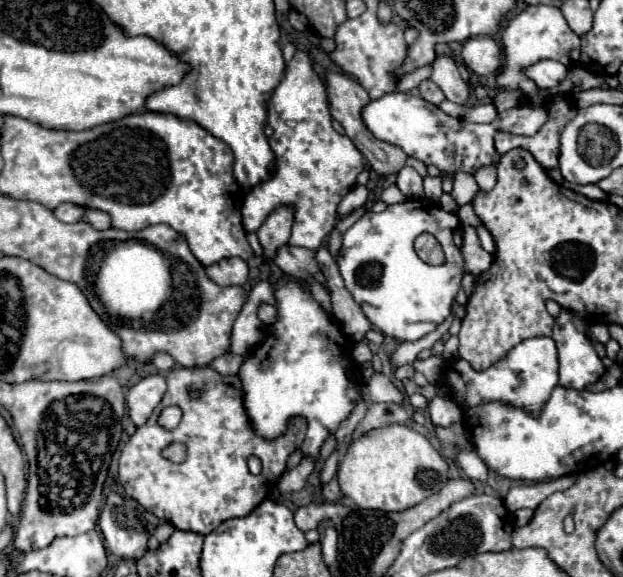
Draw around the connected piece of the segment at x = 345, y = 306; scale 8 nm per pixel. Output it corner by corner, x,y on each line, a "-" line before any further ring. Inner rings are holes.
320,247
320,271
326,279
326,287
332,299
332,311
334,317
340,321
342,331
350,339
360,341
372,329
372,323
366,319
360,305
352,299
352,295
344,287
344,279
338,271
338,265
326,247

